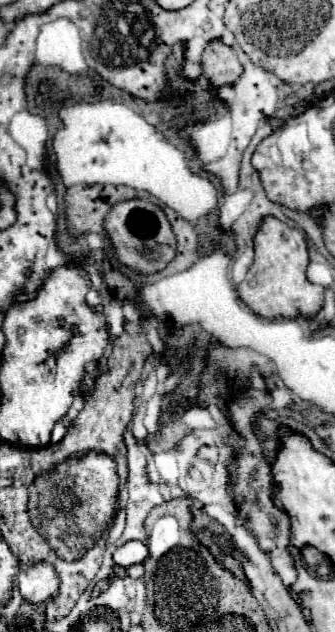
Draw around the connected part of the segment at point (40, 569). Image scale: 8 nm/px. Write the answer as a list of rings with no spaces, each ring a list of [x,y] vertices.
[[[33,564],[33,566],[25,566],[19,570],[17,586],[19,586],[21,596],[27,602],[41,604],[41,602],[47,602],[49,598],[53,598],[57,594],[59,578],[57,578],[53,566]]]

